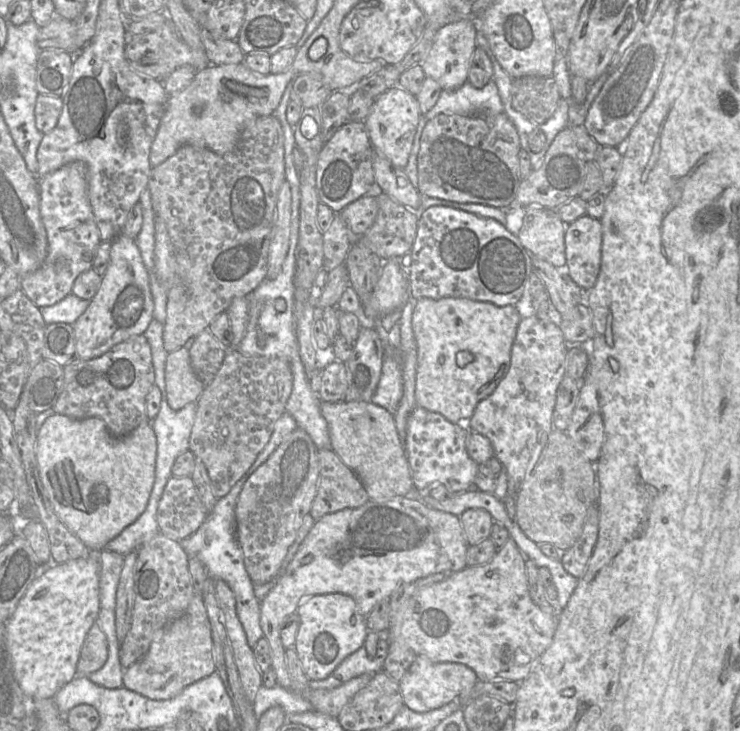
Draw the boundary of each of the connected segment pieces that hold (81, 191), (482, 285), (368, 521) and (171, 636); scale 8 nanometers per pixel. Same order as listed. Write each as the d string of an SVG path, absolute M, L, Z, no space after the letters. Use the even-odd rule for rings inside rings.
M75 160L38 178L39 211L47 234L47 255L38 269L21 277L20 289L39 308L54 305L72 293L75 279L82 272L93 268L94 258L102 240L88 198L86 174L86 164Z
M431 206L418 213L416 238L405 260L411 299L456 297L490 302L496 306L515 305L519 301L533 267L531 254L517 235L493 218L448 206Z
M404 496L386 502L370 499L360 507L328 513L316 520L285 572L276 577L275 585L260 601L260 625L271 648L271 668L275 671L277 685L292 690L280 629L284 619L295 613L304 599L315 594L346 594L356 601L361 614L367 617L376 604L390 597L402 584L436 573L457 572L467 567L469 546L459 516L433 509L419 498Z
M194 593L182 616L157 631L146 655L124 671L123 686L151 700L168 700L216 670L210 622L202 593Z

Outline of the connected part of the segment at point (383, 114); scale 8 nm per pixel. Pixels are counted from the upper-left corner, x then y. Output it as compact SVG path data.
M398 85L377 96L369 115L364 120L376 153L384 156L395 167L403 169L409 159L420 115L416 96Z

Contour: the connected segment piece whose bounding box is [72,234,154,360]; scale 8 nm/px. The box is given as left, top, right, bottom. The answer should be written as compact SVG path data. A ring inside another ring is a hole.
M119 234L112 241L110 263L85 312L72 324L76 358L90 360L129 338L143 334L153 318L150 279L135 239Z

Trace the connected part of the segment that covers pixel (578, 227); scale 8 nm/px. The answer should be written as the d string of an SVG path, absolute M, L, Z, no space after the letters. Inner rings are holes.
M588 214L566 225L565 255L567 272L584 291L597 280L602 251L602 226Z

